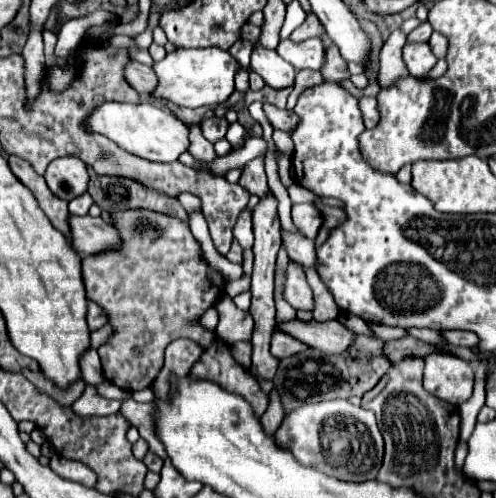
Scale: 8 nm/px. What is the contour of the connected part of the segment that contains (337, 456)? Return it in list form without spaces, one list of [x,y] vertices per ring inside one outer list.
[[[345,399],[303,405],[285,415],[275,433],[275,443],[287,449],[301,465],[313,467],[341,481],[375,479],[383,461],[383,437],[375,413],[355,407]]]

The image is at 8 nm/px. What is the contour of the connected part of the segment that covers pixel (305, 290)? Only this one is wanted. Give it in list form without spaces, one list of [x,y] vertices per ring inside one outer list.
[[[289,263],[287,267],[287,279],[285,279],[285,299],[295,307],[295,309],[313,309],[313,293],[311,287],[305,281],[305,273],[301,265]]]

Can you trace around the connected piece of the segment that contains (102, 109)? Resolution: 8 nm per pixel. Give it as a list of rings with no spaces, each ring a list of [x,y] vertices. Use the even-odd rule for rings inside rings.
[[[103,103],[99,105],[91,119],[87,119],[89,131],[101,133],[105,137],[111,137],[119,147],[123,147],[129,153],[135,153],[147,161],[157,161],[157,163],[173,163],[179,159],[181,153],[189,151],[189,127],[179,121],[175,115],[159,109],[153,103]]]

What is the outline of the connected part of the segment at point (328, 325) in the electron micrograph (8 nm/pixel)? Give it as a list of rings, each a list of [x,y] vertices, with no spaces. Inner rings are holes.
[[[299,317],[289,319],[289,321],[279,321],[275,323],[277,331],[289,333],[291,337],[299,339],[301,343],[315,347],[323,353],[341,353],[345,351],[351,341],[353,341],[353,333],[349,329],[345,329],[339,321],[301,321]]]

